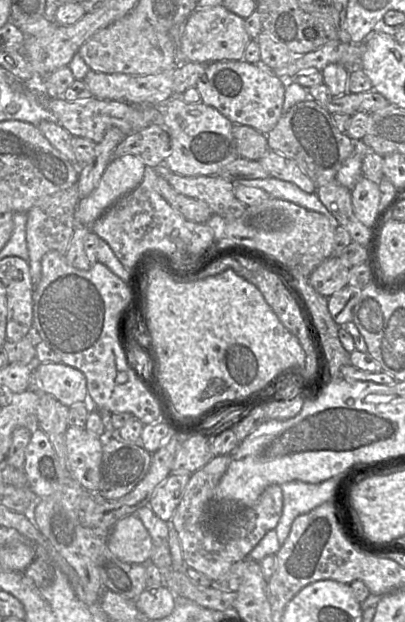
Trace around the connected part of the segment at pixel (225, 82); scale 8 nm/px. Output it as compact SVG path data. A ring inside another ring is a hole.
M217 61L207 64L195 88L201 102L217 109L233 124L250 126L263 134L270 132L283 114L286 82L261 63Z

